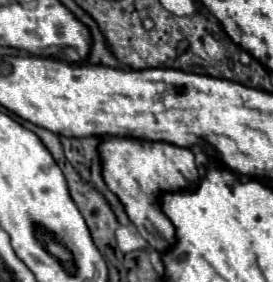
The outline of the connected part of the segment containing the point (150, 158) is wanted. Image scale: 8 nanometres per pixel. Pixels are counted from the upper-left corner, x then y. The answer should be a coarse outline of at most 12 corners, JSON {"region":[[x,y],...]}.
{"region":[[100,137],[108,189],[156,251],[174,245],[162,191],[198,185],[190,149]]}

